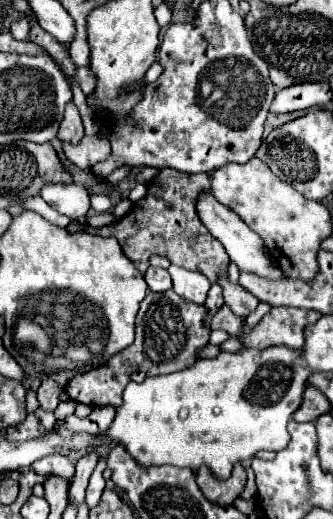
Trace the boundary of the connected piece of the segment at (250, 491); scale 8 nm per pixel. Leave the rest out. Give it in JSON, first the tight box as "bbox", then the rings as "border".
{"bbox":[241,467,257,500],"border":[[[251,467],[246,468],[246,473],[247,473],[247,481],[244,491],[241,494],[241,498],[245,500],[253,500],[257,494],[255,473]]]}

